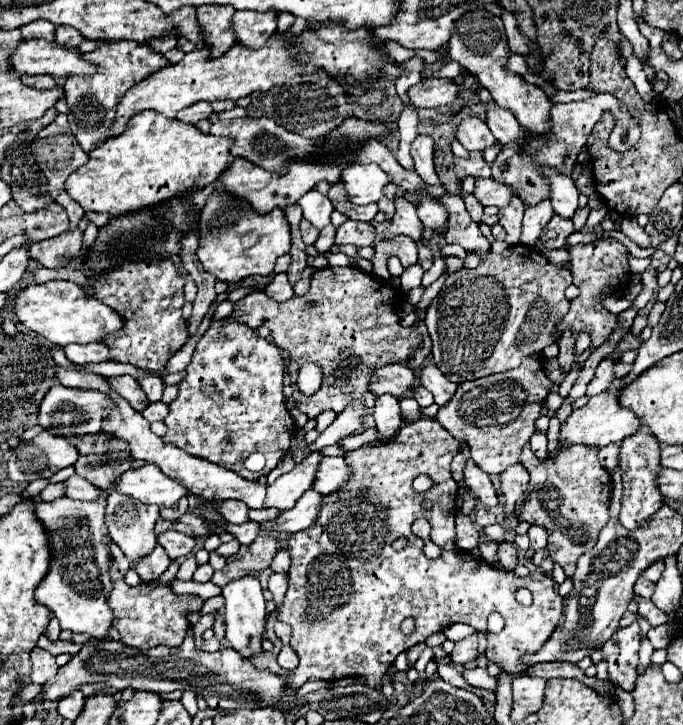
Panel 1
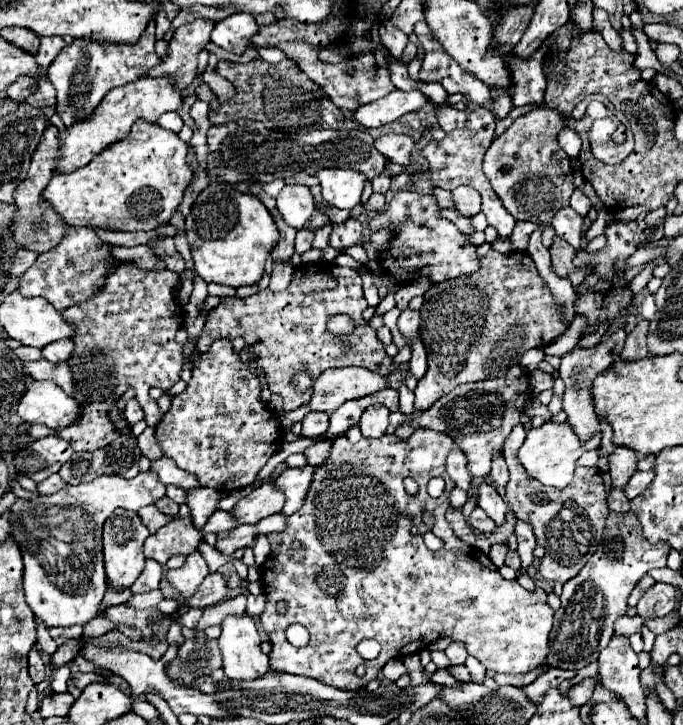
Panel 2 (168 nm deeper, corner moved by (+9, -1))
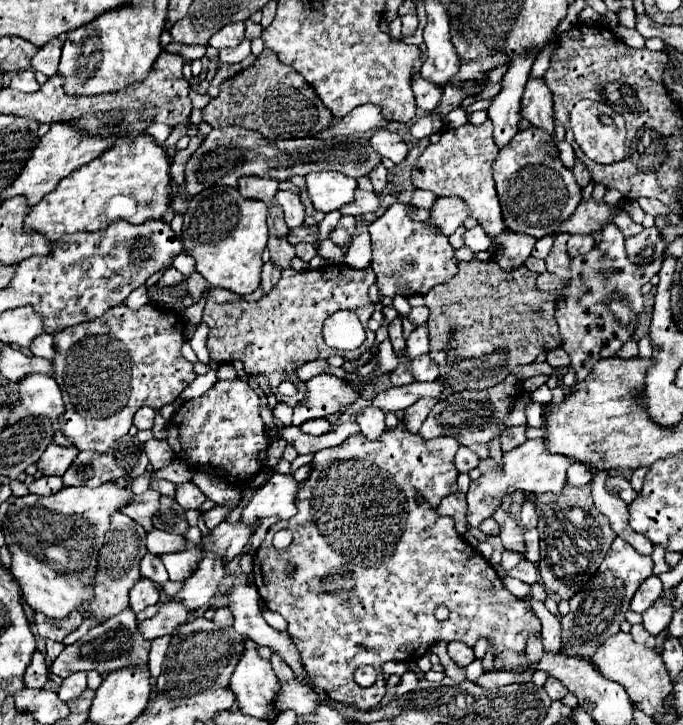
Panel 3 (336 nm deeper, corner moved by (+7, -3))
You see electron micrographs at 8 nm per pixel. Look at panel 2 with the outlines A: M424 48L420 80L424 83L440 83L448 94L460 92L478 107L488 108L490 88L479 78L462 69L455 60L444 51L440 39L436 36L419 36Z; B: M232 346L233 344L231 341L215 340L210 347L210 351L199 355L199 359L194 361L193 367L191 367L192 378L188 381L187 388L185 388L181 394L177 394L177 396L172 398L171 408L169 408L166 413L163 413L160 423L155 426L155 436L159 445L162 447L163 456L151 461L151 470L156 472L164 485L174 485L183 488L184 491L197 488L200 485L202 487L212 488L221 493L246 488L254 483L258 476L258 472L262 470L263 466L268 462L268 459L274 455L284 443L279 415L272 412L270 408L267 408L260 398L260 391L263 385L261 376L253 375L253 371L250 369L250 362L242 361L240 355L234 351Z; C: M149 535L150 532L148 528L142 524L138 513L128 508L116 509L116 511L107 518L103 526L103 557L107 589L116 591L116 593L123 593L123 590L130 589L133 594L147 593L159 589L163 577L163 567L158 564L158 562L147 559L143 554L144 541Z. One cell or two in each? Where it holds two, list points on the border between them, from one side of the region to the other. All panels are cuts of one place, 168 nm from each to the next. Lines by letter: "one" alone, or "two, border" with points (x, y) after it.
A: one
B: two, border (163, 455), (169, 457), (181, 469), (188, 471), (199, 484)
C: two, border (146, 558), (143, 568), (129, 588)

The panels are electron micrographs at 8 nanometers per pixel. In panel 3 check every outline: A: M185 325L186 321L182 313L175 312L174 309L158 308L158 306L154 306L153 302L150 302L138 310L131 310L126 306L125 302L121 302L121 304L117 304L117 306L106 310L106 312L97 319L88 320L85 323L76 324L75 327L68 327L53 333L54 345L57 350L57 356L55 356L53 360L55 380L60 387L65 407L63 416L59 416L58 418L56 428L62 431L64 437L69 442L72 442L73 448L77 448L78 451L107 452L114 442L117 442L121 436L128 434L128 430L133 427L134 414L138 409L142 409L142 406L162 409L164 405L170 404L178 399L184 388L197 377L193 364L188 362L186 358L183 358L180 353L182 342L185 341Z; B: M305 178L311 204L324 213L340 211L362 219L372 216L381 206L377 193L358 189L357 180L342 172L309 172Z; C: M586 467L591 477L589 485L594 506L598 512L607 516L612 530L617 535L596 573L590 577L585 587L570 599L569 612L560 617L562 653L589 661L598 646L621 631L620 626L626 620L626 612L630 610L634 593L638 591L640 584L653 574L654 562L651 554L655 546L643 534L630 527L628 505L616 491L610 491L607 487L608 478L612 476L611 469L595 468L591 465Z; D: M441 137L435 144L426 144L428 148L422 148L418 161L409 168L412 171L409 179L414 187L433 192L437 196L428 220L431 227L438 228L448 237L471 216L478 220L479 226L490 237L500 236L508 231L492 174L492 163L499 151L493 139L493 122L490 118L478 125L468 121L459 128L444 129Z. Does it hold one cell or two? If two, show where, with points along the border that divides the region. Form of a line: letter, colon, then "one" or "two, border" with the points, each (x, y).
A: one
B: two, border (357, 188), (353, 201), (338, 210)
C: two, border (617, 537), (625, 540), (639, 553), (650, 556)
D: two, border (437, 197), (457, 195), (466, 205), (469, 215)

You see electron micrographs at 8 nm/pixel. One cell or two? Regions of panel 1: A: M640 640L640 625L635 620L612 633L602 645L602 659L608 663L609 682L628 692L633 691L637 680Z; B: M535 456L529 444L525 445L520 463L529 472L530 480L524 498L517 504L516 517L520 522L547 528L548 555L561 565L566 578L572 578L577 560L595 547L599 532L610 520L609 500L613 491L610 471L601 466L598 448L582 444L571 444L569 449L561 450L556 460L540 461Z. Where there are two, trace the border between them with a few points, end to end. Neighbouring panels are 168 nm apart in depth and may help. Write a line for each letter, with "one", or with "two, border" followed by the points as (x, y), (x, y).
A: one
B: one

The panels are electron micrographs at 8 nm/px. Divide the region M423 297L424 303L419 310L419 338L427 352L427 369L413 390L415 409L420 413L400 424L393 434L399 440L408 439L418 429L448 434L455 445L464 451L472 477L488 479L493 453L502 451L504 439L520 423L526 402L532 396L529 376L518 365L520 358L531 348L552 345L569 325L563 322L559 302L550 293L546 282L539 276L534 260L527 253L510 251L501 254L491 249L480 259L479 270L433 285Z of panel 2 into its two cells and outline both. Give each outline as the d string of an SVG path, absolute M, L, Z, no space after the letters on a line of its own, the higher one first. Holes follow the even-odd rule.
M491 249L480 259L479 270L433 285L423 297L424 303L419 310L419 338L427 352L427 369L413 390L415 409L420 412L431 408L457 386L505 376L512 366L519 364L524 352L552 345L569 327L562 320L559 302L550 293L546 282L539 276L534 260L527 253L510 251L501 254Z
M514 365L505 376L457 386L445 394L431 408L419 415L412 415L394 430L399 440L405 440L418 429L448 434L468 459L468 471L474 478L488 479L495 451L502 451L504 439L516 424L520 423L526 402L531 398L529 376L521 366Z

